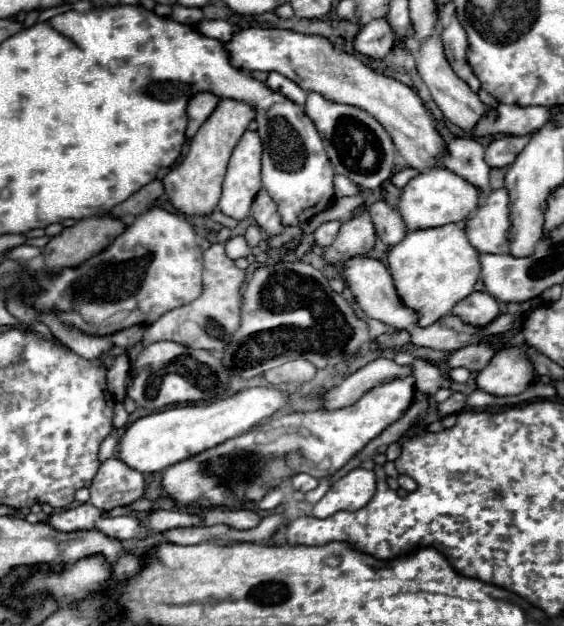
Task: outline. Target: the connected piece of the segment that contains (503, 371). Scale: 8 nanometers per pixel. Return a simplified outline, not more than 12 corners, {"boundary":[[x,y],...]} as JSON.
{"boundary":[[525,343],[499,349],[481,391],[521,395],[535,379]]}

